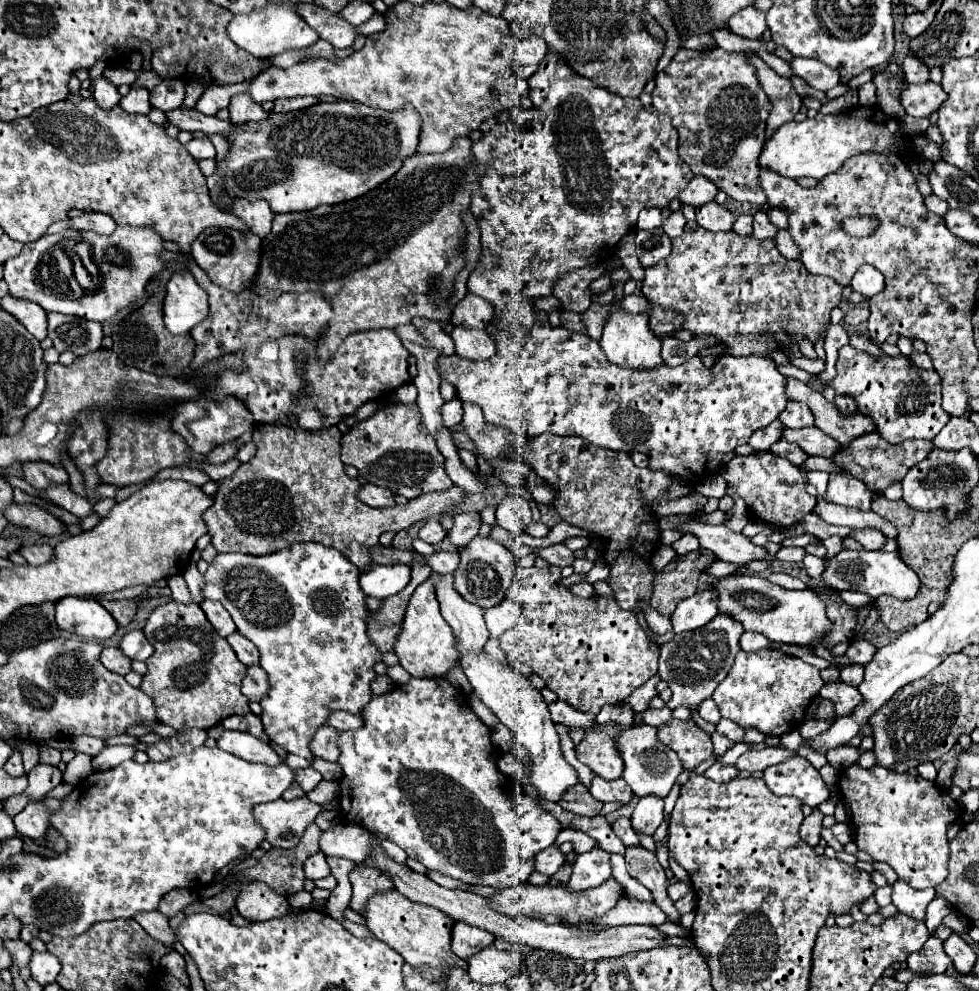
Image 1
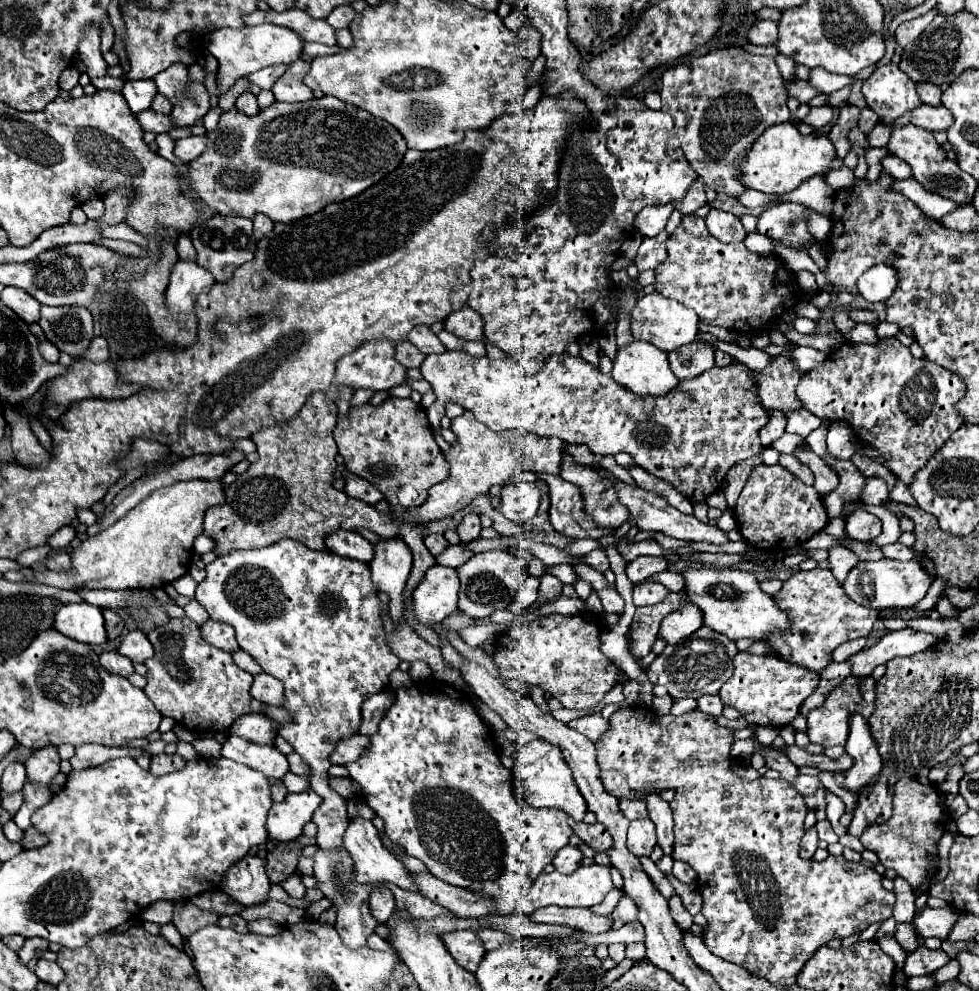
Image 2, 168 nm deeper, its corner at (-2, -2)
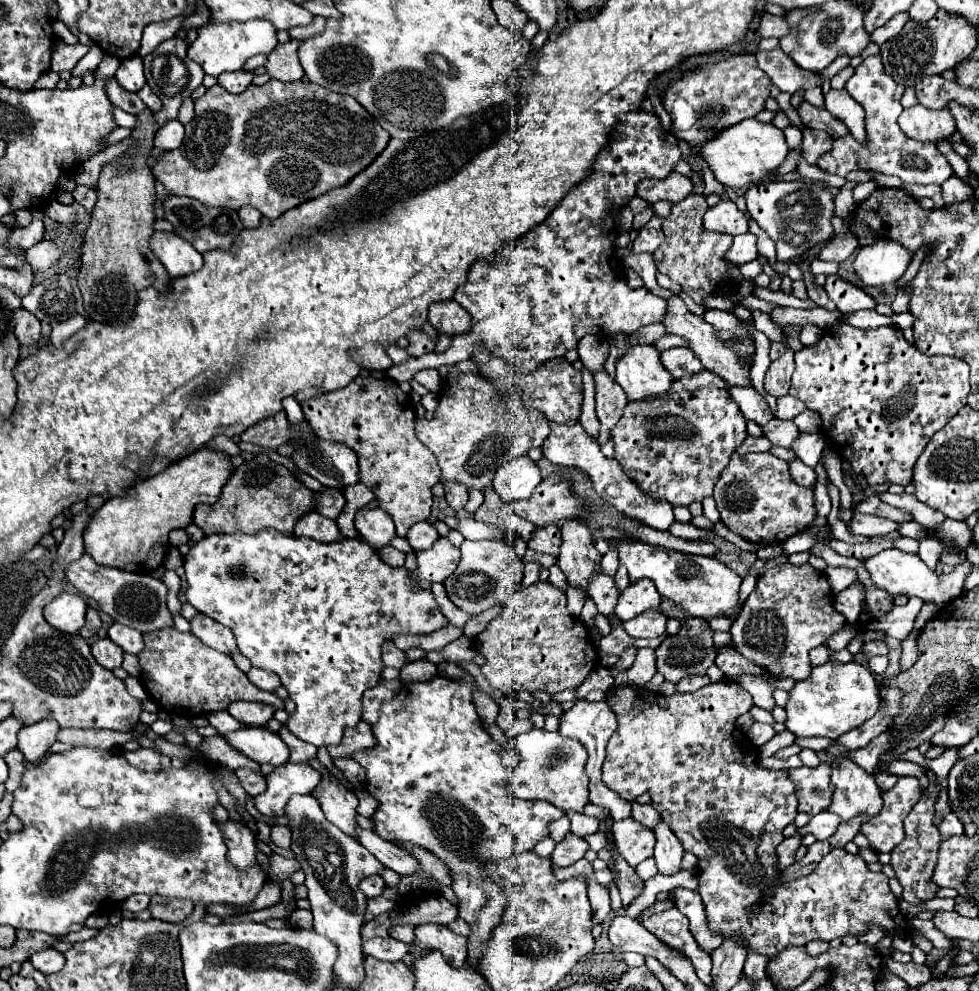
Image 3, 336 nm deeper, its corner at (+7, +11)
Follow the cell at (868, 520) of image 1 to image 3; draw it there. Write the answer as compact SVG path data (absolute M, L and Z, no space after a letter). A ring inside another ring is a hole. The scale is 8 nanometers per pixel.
M854 513L850 531L852 535L864 535L864 537L878 537L878 535L888 535L898 529L898 523L876 517L876 515L860 515Z

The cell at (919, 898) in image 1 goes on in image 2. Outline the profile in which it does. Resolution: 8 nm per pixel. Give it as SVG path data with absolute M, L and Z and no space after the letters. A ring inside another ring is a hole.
M925 906L923 910L915 912L915 916L913 916L913 926L921 938L937 936L937 938L945 940L955 922L957 922L957 912L949 906L947 908Z

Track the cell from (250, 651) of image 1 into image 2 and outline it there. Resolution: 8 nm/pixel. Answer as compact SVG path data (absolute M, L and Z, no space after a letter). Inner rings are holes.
M237 650L237 652L233 652L233 660L237 662L237 666L239 668L243 668L245 672L249 672L249 674L253 674L253 676L257 676L257 674L261 674L261 666L249 656L249 654L245 654L245 650Z

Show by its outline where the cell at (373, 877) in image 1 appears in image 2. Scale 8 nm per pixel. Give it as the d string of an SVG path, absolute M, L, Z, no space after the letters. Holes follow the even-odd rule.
M375 886L369 894L369 908L379 924L385 924L395 910L395 898L387 886Z

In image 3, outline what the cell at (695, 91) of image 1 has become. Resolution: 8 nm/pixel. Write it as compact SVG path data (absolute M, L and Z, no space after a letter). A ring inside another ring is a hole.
M738 55L738 57L724 59L720 63L708 65L704 69L698 69L694 73L688 73L682 79L674 81L664 95L664 109L670 113L676 99L688 101L688 105L696 113L696 119L688 127L682 127L678 121L672 121L672 133L678 139L684 139L692 147L700 149L708 139L712 139L722 129L760 113L768 97L770 97L770 79L758 67L756 57Z

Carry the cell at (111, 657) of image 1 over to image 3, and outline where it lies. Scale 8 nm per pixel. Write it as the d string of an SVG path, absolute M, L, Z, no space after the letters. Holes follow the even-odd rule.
M106 637L106 639L98 639L98 641L92 643L92 655L94 655L94 659L102 667L106 667L106 669L112 671L112 669L116 669L116 667L122 665L124 651Z

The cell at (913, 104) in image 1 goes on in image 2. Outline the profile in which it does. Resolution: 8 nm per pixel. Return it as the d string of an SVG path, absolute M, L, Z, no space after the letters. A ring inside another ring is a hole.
M917 106L915 110L911 110L911 124L921 126L929 132L935 130L947 130L953 124L953 114L949 108L941 106Z

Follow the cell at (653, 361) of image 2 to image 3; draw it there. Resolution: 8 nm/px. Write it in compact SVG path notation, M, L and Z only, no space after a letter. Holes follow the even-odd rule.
M636 345L626 357L618 359L616 381L624 389L628 401L640 401L662 397L674 379L660 363L660 353L652 345Z

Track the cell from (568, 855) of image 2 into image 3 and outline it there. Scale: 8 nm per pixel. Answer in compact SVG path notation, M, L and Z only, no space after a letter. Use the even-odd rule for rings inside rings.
M568 833L566 839L556 845L556 849L552 853L552 861L554 861L554 865L570 867L578 859L582 859L586 851L588 851L588 843L584 839L580 839L580 837Z

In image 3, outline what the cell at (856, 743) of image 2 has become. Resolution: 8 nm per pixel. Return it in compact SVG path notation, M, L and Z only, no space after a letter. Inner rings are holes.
M840 759L838 763L832 765L832 783L836 785L836 793L832 797L832 807L830 813L840 815L844 821L850 821L858 815L868 815L874 817L882 809L882 793L874 781L874 775L868 775L862 767L858 767L850 759Z

